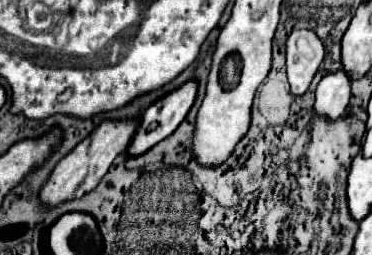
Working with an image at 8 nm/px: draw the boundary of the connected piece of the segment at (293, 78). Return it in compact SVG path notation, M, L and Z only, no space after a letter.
M310 29L292 31L286 41L286 69L290 93L302 97L324 59L324 43Z

